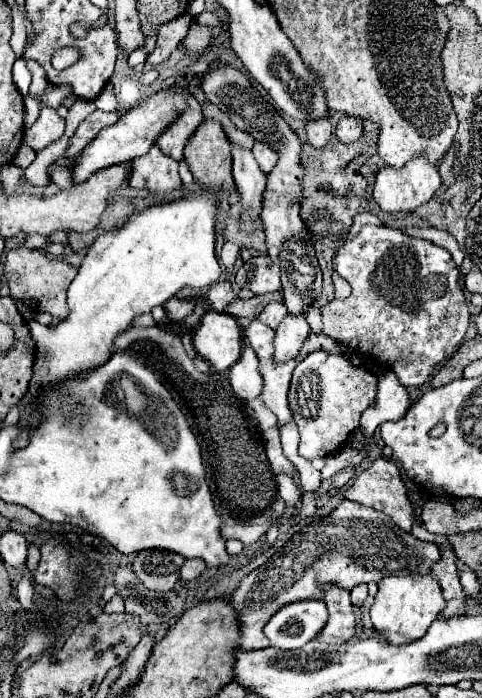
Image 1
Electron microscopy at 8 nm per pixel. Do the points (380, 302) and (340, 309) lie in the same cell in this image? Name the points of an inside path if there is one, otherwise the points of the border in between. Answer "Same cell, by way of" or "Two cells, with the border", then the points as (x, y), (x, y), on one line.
Same cell, by way of (350, 311)

